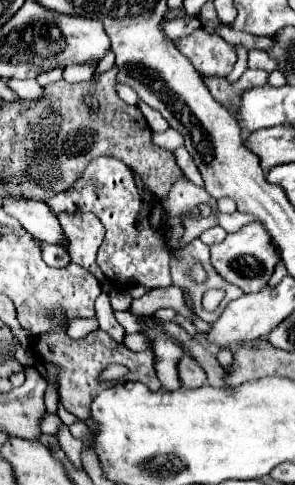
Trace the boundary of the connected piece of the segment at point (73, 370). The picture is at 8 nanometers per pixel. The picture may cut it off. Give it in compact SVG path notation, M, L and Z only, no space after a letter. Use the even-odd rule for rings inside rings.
M55 310L52 314L56 323L60 324L56 329L56 332L44 332L40 336L36 336L36 342L34 342L34 354L44 360L44 362L50 362L50 364L58 364L60 366L60 386L58 386L58 394L60 394L60 400L64 402L66 410L70 414L74 414L76 418L80 420L86 420L90 418L90 404L94 400L94 396L102 390L111 387L113 384L100 384L98 382L98 376L100 372L108 366L108 364L124 364L130 368L130 374L128 374L128 380L134 380L134 382L142 382L146 384L152 392L160 390L160 380L156 376L156 370L154 370L154 352L150 350L144 350L144 352L132 352L128 350L124 344L118 344L114 338L110 338L106 332L102 330L96 330L92 334L88 334L86 338L82 340L72 340L66 336L67 327L64 327L63 322L66 318L62 310Z

